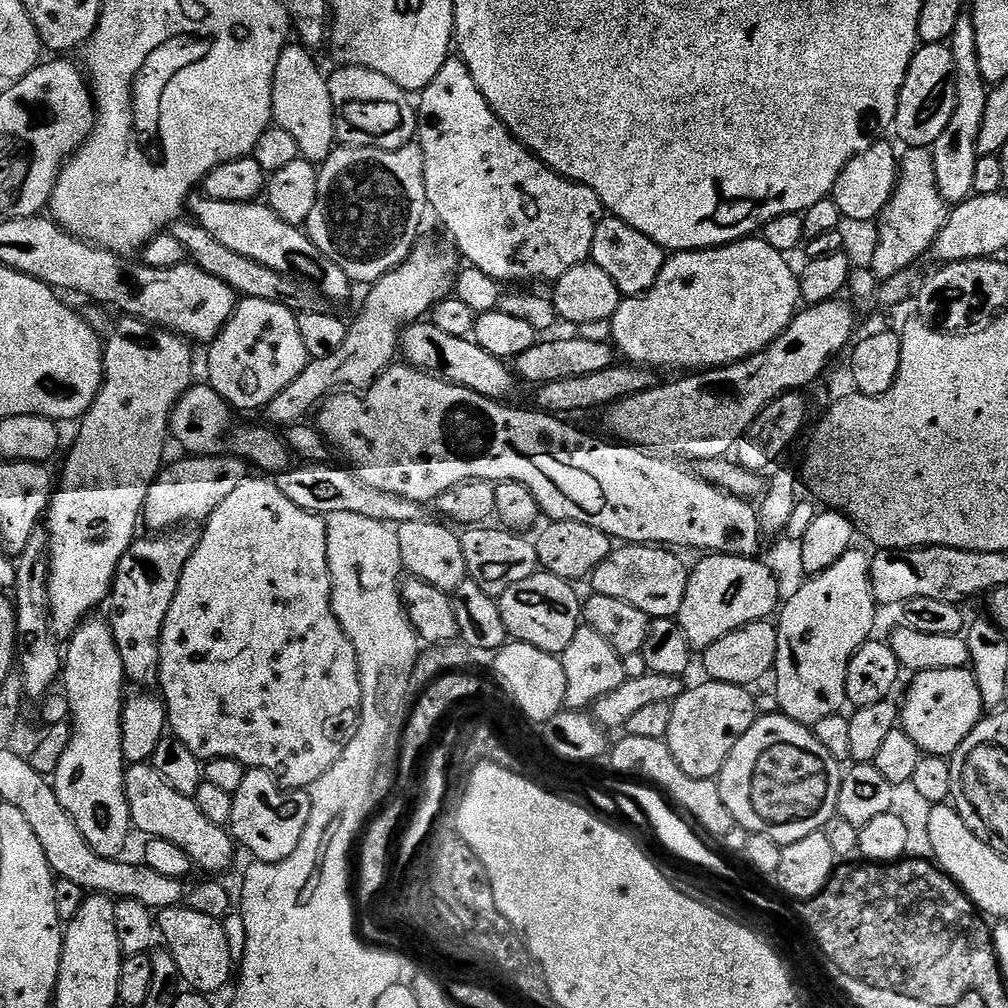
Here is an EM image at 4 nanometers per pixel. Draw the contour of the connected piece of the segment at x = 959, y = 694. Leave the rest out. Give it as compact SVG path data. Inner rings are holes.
M971 667L954 670L926 670L911 677L912 685L904 696L898 720L906 734L914 738L924 756L951 757L966 742L974 726L985 715L978 682L974 682Z

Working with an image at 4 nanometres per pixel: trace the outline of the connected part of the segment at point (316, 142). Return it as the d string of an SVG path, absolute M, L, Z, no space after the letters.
M299 42L289 43L282 50L272 79L272 119L275 127L286 130L286 134L290 134L290 138L294 138L294 142L298 142L300 156L310 161L311 164L319 166L332 153L337 139L336 127L334 126L334 106L330 98L328 76L316 65L316 60L312 56L315 55Z

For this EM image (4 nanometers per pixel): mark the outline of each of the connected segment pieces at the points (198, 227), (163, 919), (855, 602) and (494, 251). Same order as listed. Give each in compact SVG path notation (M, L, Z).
M195 219L175 220L170 226L170 233L185 248L191 263L206 270L206 274L214 274L214 278L222 278L222 282L226 282L226 286L230 286L236 291L237 297L262 298L266 302L278 302L297 314L302 312L326 314L330 311L329 301L324 300L321 296L315 296L313 292L307 292L305 288L295 284L290 276L283 276L274 270L266 270L266 266L254 262L254 258L242 258L242 254L234 254L234 250L222 246L222 242L216 241L214 234L207 232L201 224L196 223Z
M187 906L162 909L158 912L158 932L163 947L178 962L181 981L191 991L201 994L220 992L234 980L234 961L230 954L230 942L221 921L210 918Z
M853 546L834 566L807 579L789 600L787 597L783 601L778 612L774 691L783 715L799 724L814 726L822 718L845 711L848 663L873 635L878 605L872 589L872 562L860 546Z
M449 58L434 82L419 93L416 131L424 155L428 208L431 215L433 212L444 223L445 230L452 235L455 251L463 259L465 256L471 267L497 282L534 278L555 282L566 270L574 270L574 266L591 257L594 230L598 230L606 215L604 203L590 186L567 180L513 136L490 110L482 90L474 86L464 60Z

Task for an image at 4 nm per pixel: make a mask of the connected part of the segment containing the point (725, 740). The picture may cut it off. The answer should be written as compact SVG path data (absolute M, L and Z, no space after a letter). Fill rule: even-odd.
M703 682L697 688L689 687L682 695L673 700L670 714L670 730L666 743L670 754L674 754L674 762L690 774L690 778L719 777L722 766L734 750L738 738L750 730L750 726L758 718L756 702L747 687L739 684L717 684Z

